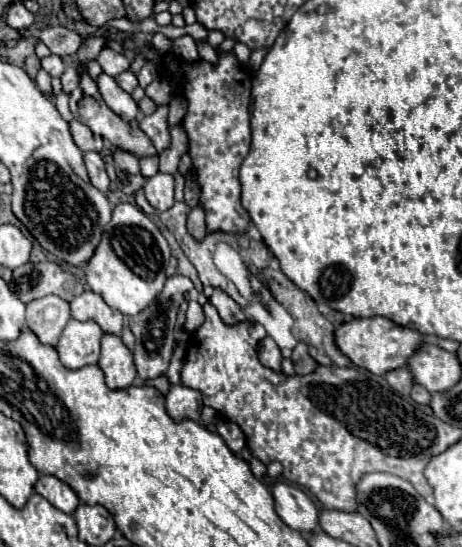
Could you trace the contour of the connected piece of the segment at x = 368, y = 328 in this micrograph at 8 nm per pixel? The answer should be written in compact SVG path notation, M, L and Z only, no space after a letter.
M369 317L369 319L353 319L349 323L343 323L337 333L337 347L357 365L373 375L385 375L393 369L401 369L407 365L409 357L417 351L417 347L425 341L425 337L419 331L401 327L385 317Z

